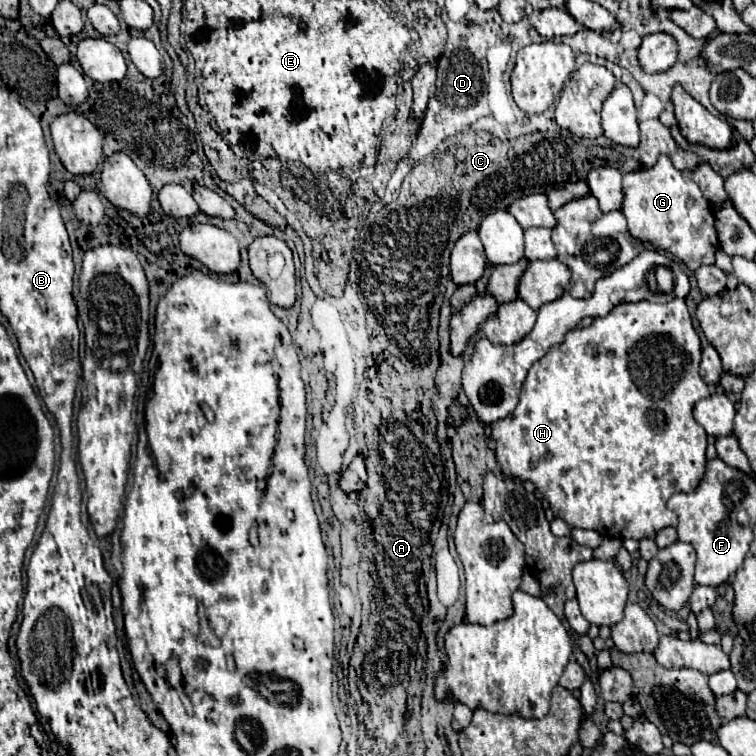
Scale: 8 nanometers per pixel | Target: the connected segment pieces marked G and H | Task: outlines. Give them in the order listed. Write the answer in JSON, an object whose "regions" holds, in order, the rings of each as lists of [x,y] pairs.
{"regions":[[[[659,156],[653,168],[641,168],[623,176],[623,216],[629,222],[629,232],[641,242],[649,242],[655,248],[667,250],[683,260],[691,270],[697,270],[703,262],[715,262],[715,250],[719,248],[717,232],[713,226],[713,214],[707,198],[693,180],[687,180],[667,156]]],[[[675,298],[665,304],[653,304],[653,302],[619,304],[605,318],[595,318],[591,326],[573,328],[571,332],[567,332],[563,344],[555,344],[555,348],[547,352],[547,356],[543,356],[539,362],[531,366],[527,380],[521,388],[521,396],[515,412],[491,424],[491,438],[495,440],[495,458],[497,458],[497,464],[501,466],[501,472],[533,482],[537,490],[541,490],[541,494],[549,500],[553,514],[565,520],[571,528],[597,530],[601,536],[607,536],[607,538],[643,540],[643,538],[655,538],[655,534],[661,528],[677,526],[677,516],[667,508],[667,500],[673,492],[693,492],[707,464],[707,458],[705,458],[707,434],[693,418],[693,406],[711,394],[709,386],[699,376],[699,362],[701,362],[699,336],[691,324],[687,304],[681,298]]]]}

